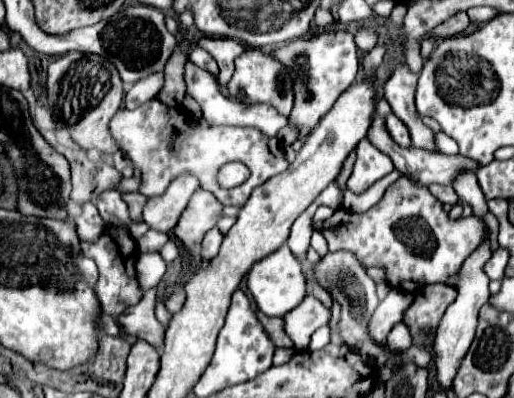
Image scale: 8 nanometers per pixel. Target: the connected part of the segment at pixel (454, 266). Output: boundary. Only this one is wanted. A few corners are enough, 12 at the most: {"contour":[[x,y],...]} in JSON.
{"contour":[[404,176],[370,212],[316,222],[404,292],[448,284],[482,242]]}

